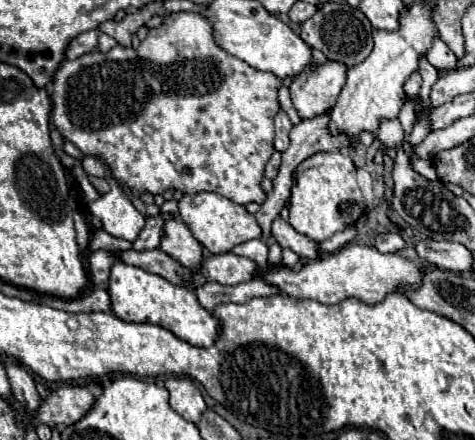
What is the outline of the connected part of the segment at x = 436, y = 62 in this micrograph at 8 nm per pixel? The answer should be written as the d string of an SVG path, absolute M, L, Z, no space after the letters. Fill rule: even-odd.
M435 37L433 45L427 51L427 59L437 69L455 69L455 59L457 57L453 55L453 51L441 39Z

